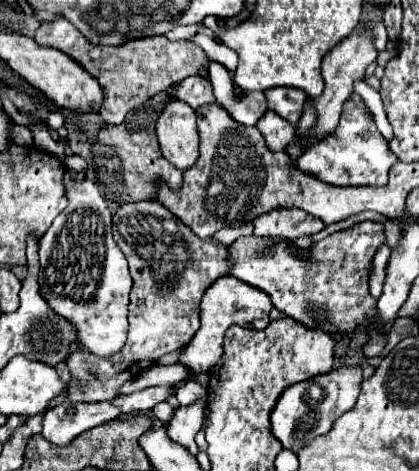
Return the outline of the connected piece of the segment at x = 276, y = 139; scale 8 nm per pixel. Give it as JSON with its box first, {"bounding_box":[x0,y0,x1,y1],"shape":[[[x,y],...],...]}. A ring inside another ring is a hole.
{"bounding_box":[257,111,295,151],"shape":[[[267,111],[261,117],[261,121],[257,123],[257,129],[265,137],[269,151],[283,151],[293,141],[293,135],[295,135],[295,127],[287,125],[283,121],[283,117],[279,117],[271,111]]]}

